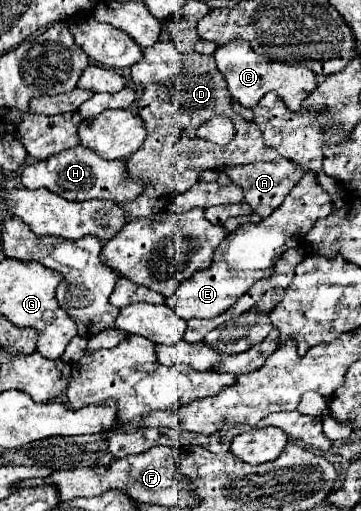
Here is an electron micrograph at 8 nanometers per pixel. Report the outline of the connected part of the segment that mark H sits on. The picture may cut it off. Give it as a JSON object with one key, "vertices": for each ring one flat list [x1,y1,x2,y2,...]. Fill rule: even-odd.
{"vertices":[[76,146,74,150,66,150,64,154,56,154,48,160,40,160,32,166,26,166,22,172,22,184,30,190,36,188,48,188,54,194,84,202,84,200,130,200,136,198,142,192,142,182,126,182,126,170,122,170,122,160,104,160,96,156,92,150,86,150,84,146]]}

